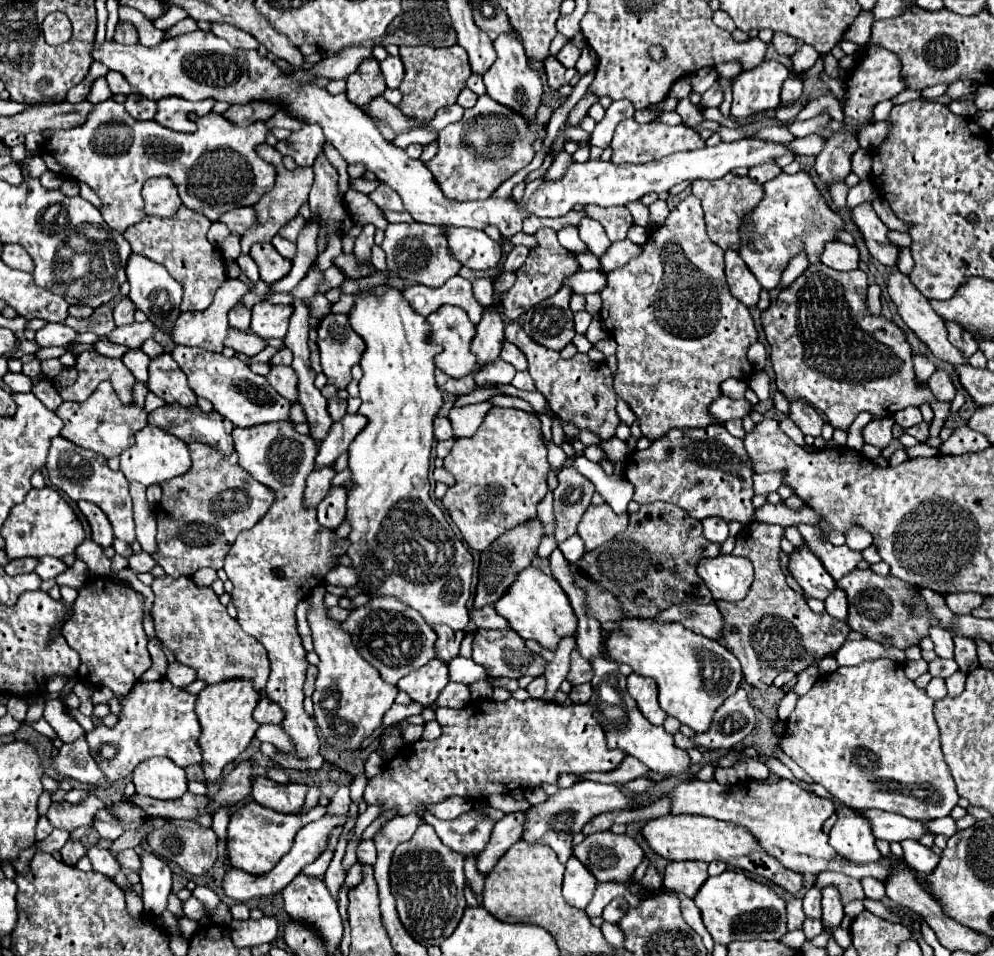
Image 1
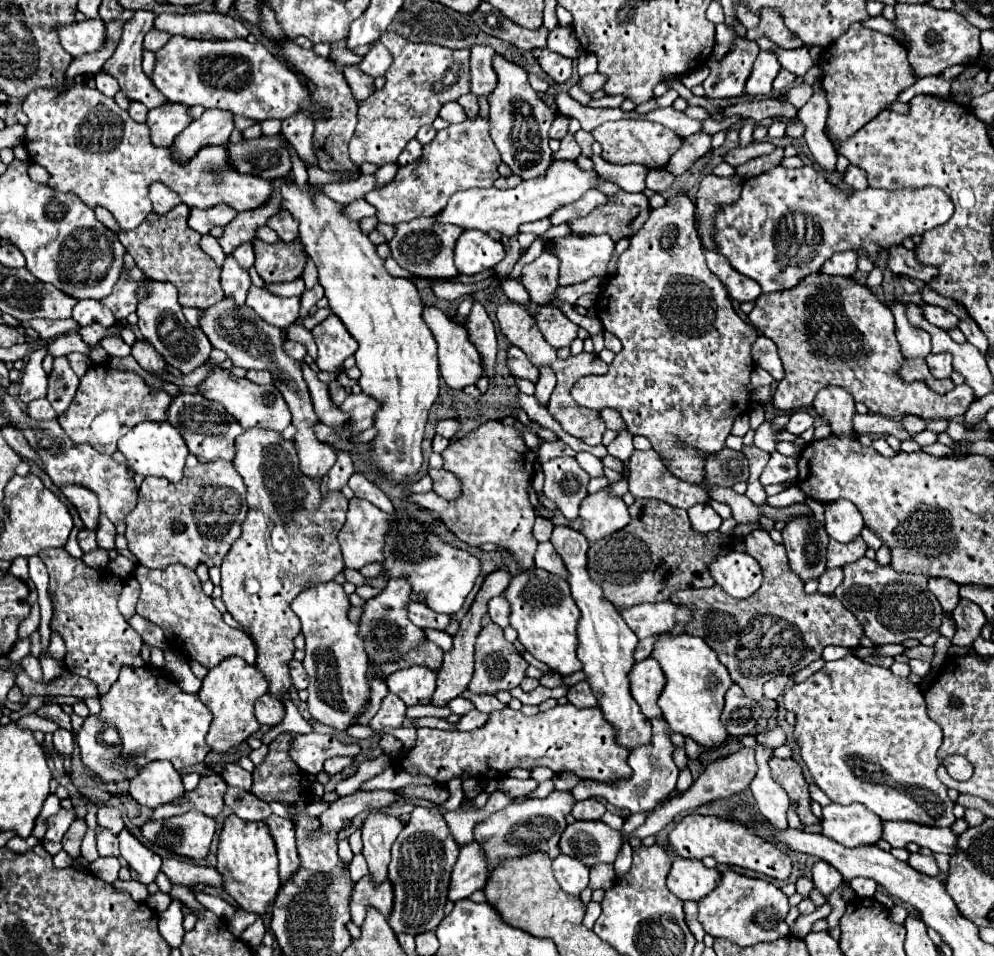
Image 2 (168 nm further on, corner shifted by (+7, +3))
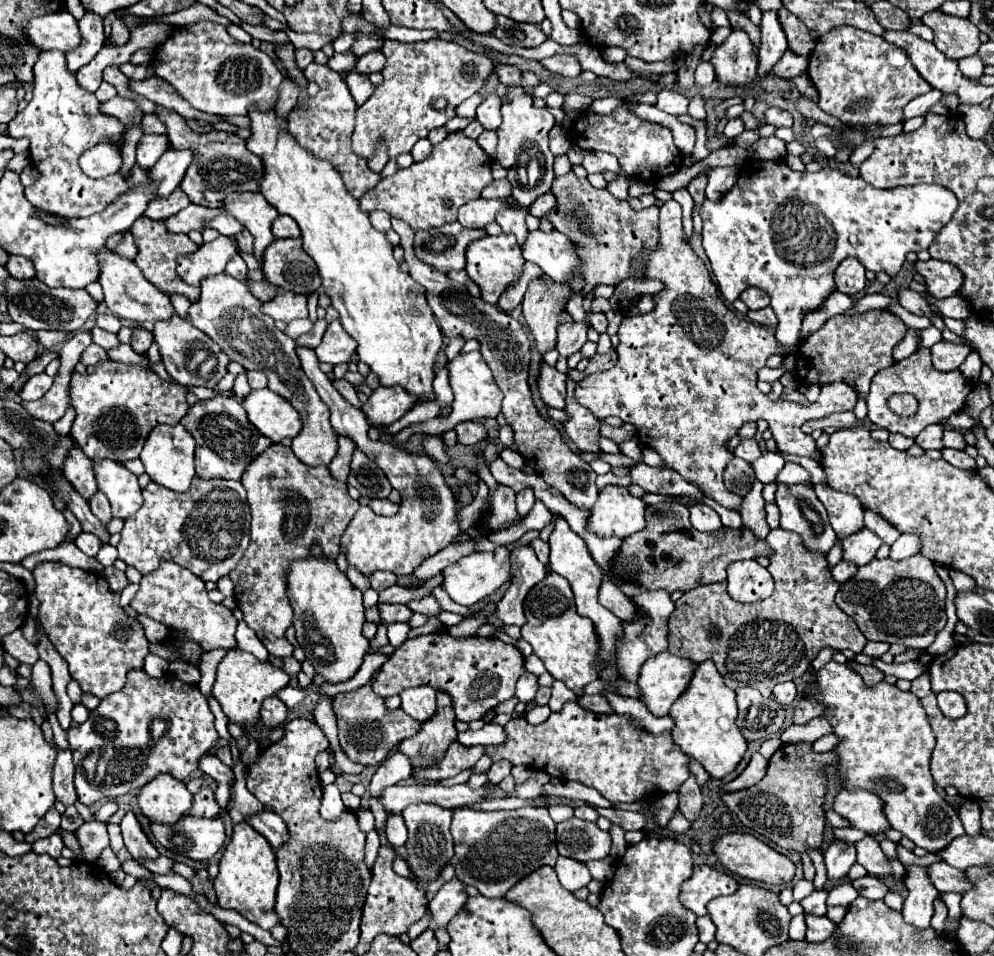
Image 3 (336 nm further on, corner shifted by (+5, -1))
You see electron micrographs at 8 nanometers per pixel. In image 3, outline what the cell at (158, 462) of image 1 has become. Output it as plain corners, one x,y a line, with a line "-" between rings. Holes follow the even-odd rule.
178,423
178,425
158,425
146,439
146,447
140,453
140,461
146,467
146,473
150,479
166,489
174,491
188,491
190,481
194,479
194,437
190,431

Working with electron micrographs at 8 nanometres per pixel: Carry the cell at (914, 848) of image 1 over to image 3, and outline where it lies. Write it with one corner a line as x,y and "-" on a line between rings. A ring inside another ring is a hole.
934,863
928,867
930,873
930,881
932,885
938,889
938,893
960,893
964,895
966,891
972,889
972,883
968,881
966,873
960,869
954,869
946,863

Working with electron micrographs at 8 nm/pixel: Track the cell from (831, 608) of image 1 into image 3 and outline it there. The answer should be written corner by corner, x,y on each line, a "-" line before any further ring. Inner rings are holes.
840,561
838,565
832,567
832,575
838,583
846,583
846,579
850,579
856,571
858,571
858,565
854,565
850,561

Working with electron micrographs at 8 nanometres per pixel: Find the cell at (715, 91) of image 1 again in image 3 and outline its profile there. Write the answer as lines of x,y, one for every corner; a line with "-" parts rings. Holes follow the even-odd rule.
732,29
730,37
716,47
712,57
718,81
726,85
750,85
756,77
758,59
748,35
742,29

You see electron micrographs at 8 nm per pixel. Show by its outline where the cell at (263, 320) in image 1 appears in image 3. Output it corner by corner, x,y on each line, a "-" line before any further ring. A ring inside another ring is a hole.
280,291
272,301
262,305
262,311
270,315
274,321
290,323
294,319
308,317
306,295
294,295
292,291

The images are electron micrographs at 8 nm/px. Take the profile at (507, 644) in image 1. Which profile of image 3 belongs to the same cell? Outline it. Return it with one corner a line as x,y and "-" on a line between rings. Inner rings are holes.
432,633
408,639
392,653
374,681
374,693
388,697
398,695
408,687
430,685
432,689
446,691
450,695
458,721
470,723
474,719
482,719
496,705
510,699
522,671
526,671
522,653
500,639
458,639
448,633

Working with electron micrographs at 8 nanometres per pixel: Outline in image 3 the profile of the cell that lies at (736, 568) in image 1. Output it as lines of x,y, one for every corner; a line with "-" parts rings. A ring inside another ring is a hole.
734,561
728,567
728,593
734,601
754,603
774,591
772,575
758,561

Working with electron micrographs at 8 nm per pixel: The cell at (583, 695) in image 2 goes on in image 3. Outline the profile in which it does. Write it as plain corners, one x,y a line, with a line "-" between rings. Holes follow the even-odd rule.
582,695
578,699
578,703
588,709
588,711
594,711
594,713
614,713
614,709
610,707
608,699
604,695

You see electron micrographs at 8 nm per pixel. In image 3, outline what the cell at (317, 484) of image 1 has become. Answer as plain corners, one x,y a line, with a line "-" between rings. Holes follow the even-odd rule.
218,273
202,279
200,297
190,307
190,321
194,327
204,331
212,341
216,341
232,357
232,361
238,361
246,371
250,369
262,371
268,377
268,387
274,393
286,397
286,401
294,403
294,407
298,407
304,427
302,435
298,435
292,441
294,455
310,467
330,465
330,461
336,455
338,441
334,429
330,427
328,419
330,415
326,411
326,403
318,399
314,385
310,383
310,379
306,379
296,357
296,343
288,335
284,335
284,331
276,329
274,319
262,313
260,307
262,301
248,291
246,283
226,273

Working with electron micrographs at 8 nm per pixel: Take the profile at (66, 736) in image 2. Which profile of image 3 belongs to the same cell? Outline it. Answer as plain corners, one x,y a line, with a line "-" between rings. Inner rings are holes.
60,751
56,757
56,767
54,767
54,793
56,799
62,805
74,805
78,795
74,791
74,763
72,763
72,751

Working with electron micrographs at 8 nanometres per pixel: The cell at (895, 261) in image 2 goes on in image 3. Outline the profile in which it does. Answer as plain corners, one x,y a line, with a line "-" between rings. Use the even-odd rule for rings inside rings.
938,259
916,261
916,271
926,279
928,293
936,299
954,297
962,287
962,271
952,263

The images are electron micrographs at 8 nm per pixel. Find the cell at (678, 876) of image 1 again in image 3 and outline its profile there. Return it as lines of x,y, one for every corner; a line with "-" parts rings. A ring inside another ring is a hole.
694,867
694,875
682,885
680,901
700,917
708,913
706,903
710,899
732,895
736,889
738,881
726,871
718,871
714,867

